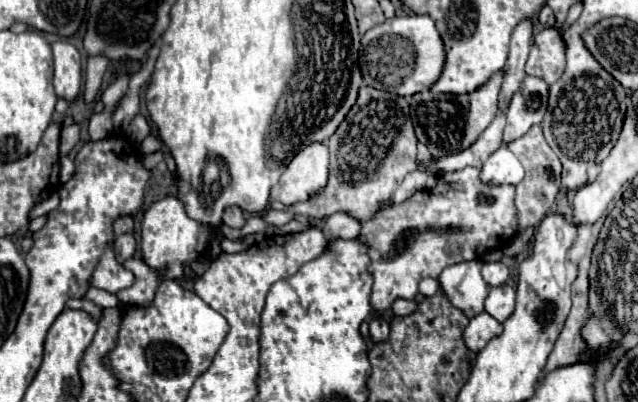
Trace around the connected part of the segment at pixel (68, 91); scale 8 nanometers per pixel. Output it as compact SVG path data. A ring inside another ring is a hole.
M53 42L53 62L55 62L55 78L53 86L57 96L65 100L73 100L81 88L81 56L77 48L69 42Z

